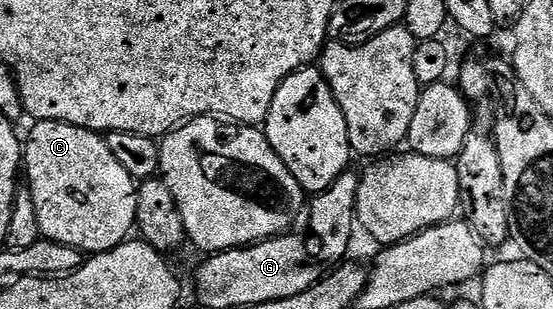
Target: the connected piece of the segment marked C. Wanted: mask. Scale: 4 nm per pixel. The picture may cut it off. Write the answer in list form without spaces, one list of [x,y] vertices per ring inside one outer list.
[[[40,119],[34,126],[25,135],[23,167],[26,182],[31,182],[40,236],[84,253],[126,243],[136,230],[137,180],[117,161],[106,138],[98,131],[52,119]]]

